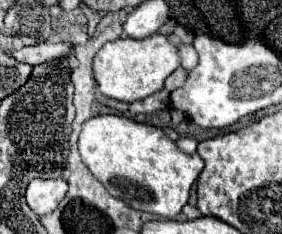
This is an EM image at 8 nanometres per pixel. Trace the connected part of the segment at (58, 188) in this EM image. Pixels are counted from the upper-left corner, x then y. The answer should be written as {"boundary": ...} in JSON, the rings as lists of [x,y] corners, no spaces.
{"boundary":[[[36,178],[26,188],[26,202],[34,214],[44,216],[60,204],[66,192],[68,192],[68,182],[64,178],[56,178],[56,180]]]}

